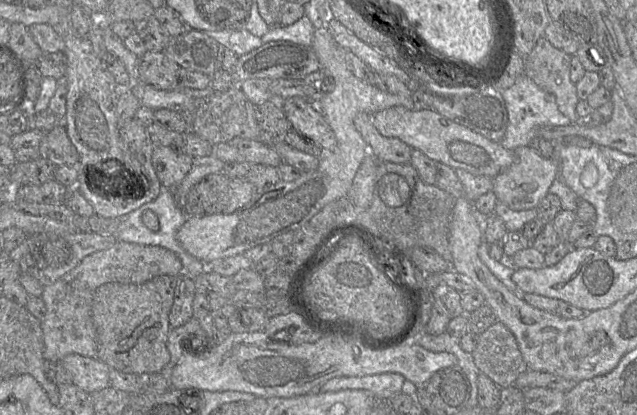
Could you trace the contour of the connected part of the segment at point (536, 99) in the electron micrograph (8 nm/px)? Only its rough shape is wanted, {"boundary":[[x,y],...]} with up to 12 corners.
{"boundary":[[522,74],[501,90],[507,150],[569,125],[555,97]]}

